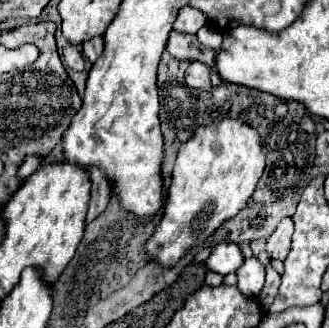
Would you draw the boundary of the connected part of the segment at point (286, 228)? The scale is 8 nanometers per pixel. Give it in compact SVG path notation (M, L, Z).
M283 218L277 226L277 230L267 238L267 254L271 258L279 258L283 260L289 254L291 248L291 236L293 236L293 220L291 218Z

